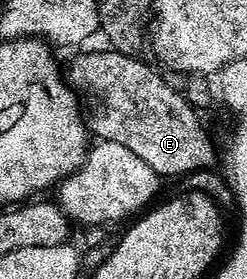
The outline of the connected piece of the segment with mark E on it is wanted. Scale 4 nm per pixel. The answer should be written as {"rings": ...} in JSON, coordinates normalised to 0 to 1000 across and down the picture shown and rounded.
{"rings":[[[429,172],[377,179],[364,194],[328,194],[279,237],[271,280],[300,312],[332,308],[352,333],[377,337],[360,351],[352,394],[352,466],[413,509],[478,509],[498,530],[522,530],[579,573],[579,588],[611,588],[611,602],[640,631],[668,624],[765,624],[777,609],[814,609],[874,573],[862,509],[838,470],[814,455],[798,427],[802,398],[749,362],[749,341],[729,319],[680,308],[611,240],[567,222],[538,194],[498,194],[486,179]]]}

